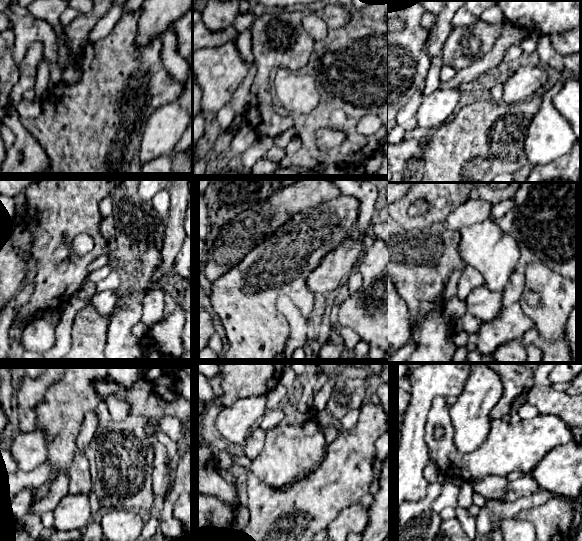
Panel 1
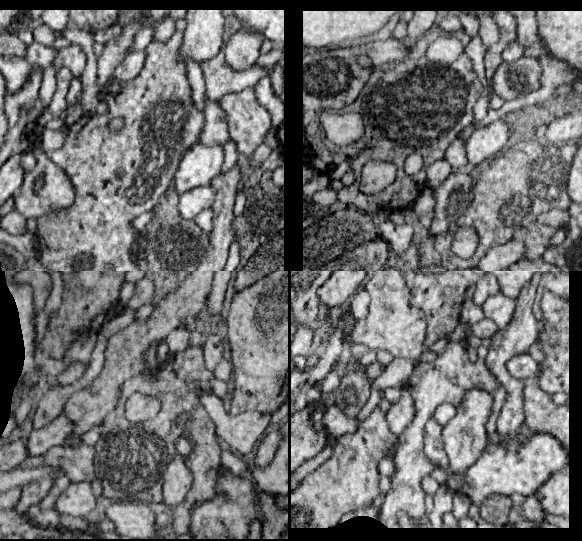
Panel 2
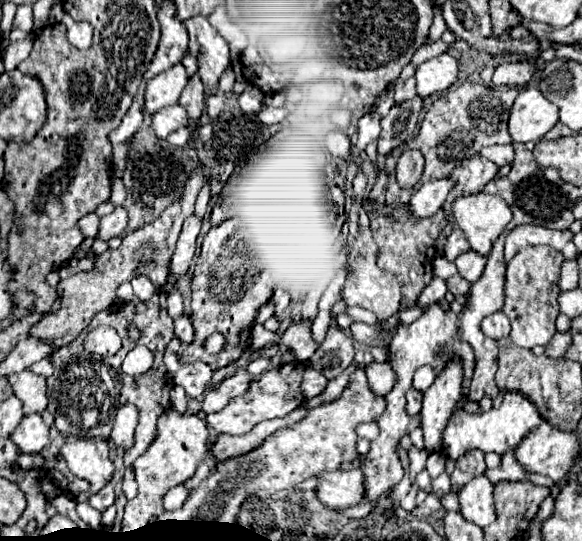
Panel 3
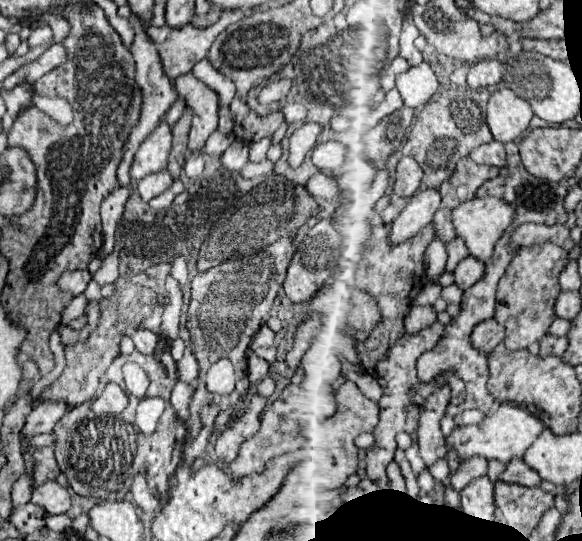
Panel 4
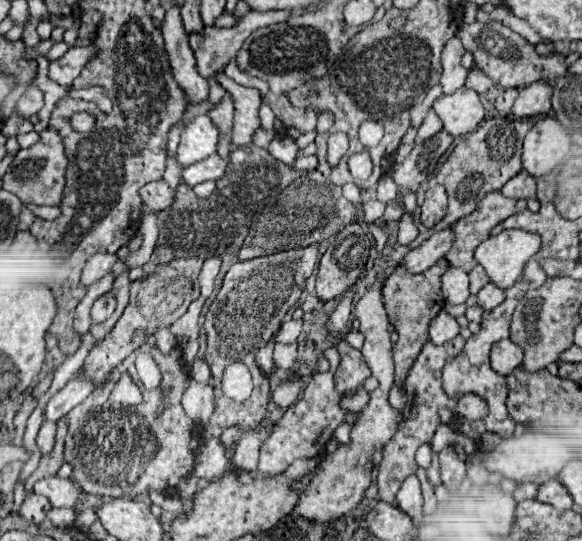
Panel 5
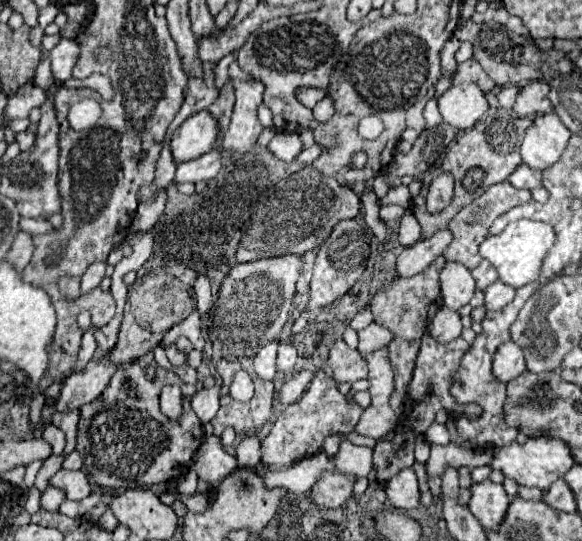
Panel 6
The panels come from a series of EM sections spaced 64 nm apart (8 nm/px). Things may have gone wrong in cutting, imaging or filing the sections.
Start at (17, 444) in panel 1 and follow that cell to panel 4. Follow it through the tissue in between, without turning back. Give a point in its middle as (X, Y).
(45, 415)

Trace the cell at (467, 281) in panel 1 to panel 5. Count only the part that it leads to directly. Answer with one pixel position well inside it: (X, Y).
(478, 278)

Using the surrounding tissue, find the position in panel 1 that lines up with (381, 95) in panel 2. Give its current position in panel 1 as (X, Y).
(334, 60)

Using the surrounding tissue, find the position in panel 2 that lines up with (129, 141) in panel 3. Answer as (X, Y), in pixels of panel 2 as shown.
(161, 220)

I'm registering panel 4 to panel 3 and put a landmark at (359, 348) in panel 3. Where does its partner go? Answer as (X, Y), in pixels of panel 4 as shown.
(345, 364)

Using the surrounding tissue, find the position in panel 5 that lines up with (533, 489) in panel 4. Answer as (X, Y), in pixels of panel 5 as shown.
(561, 512)

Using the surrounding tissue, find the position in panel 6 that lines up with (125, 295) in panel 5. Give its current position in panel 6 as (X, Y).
(121, 302)

